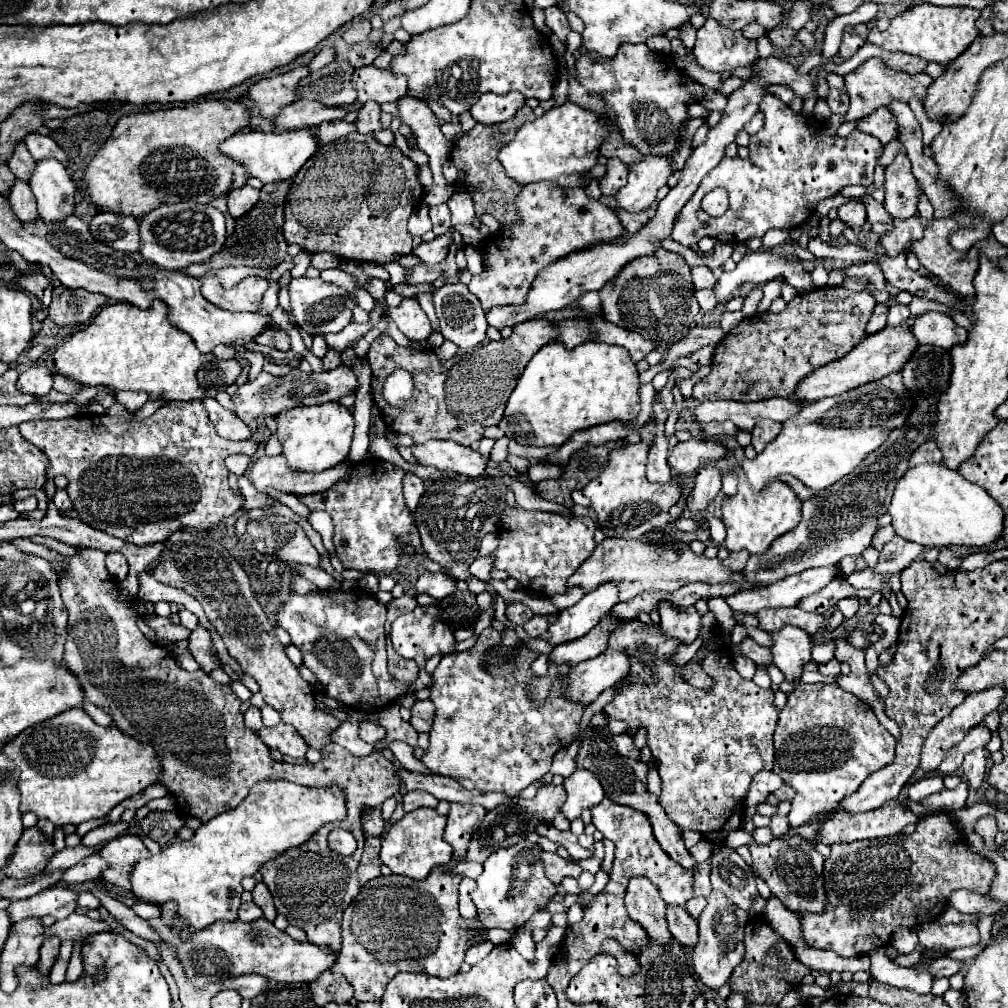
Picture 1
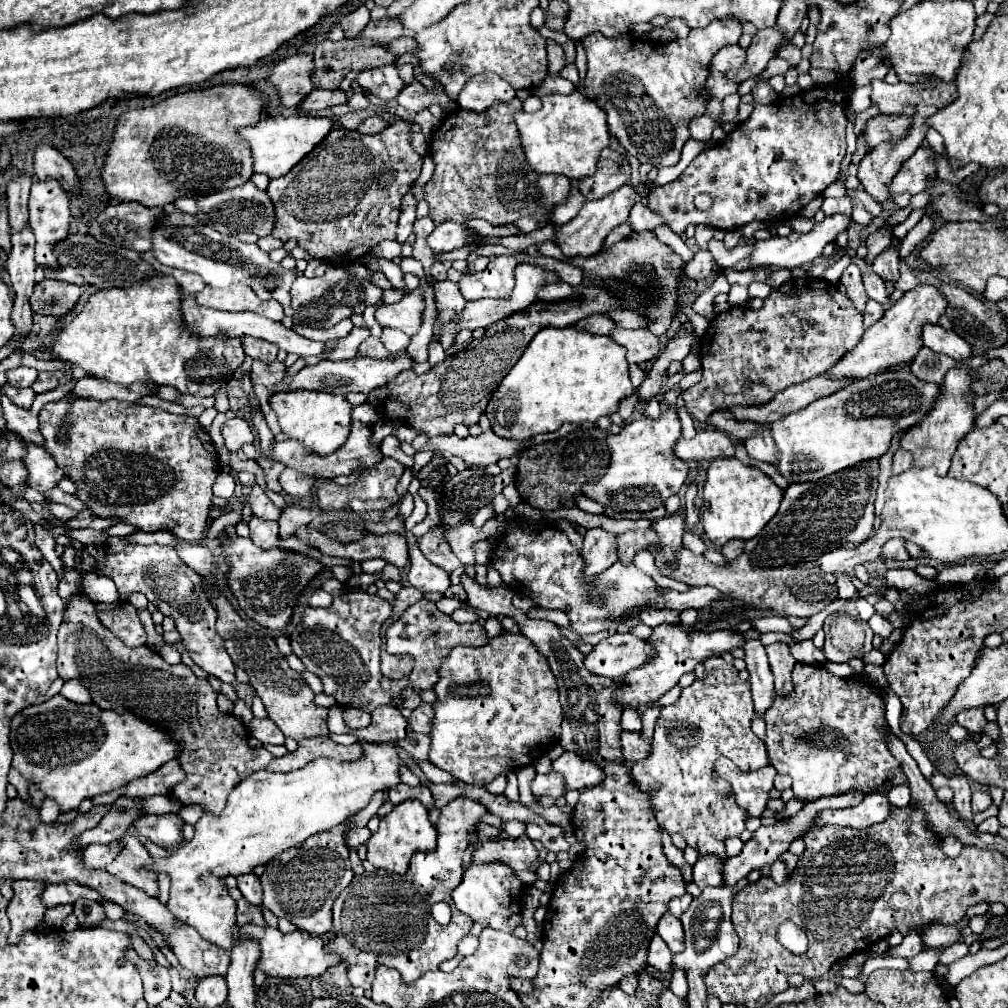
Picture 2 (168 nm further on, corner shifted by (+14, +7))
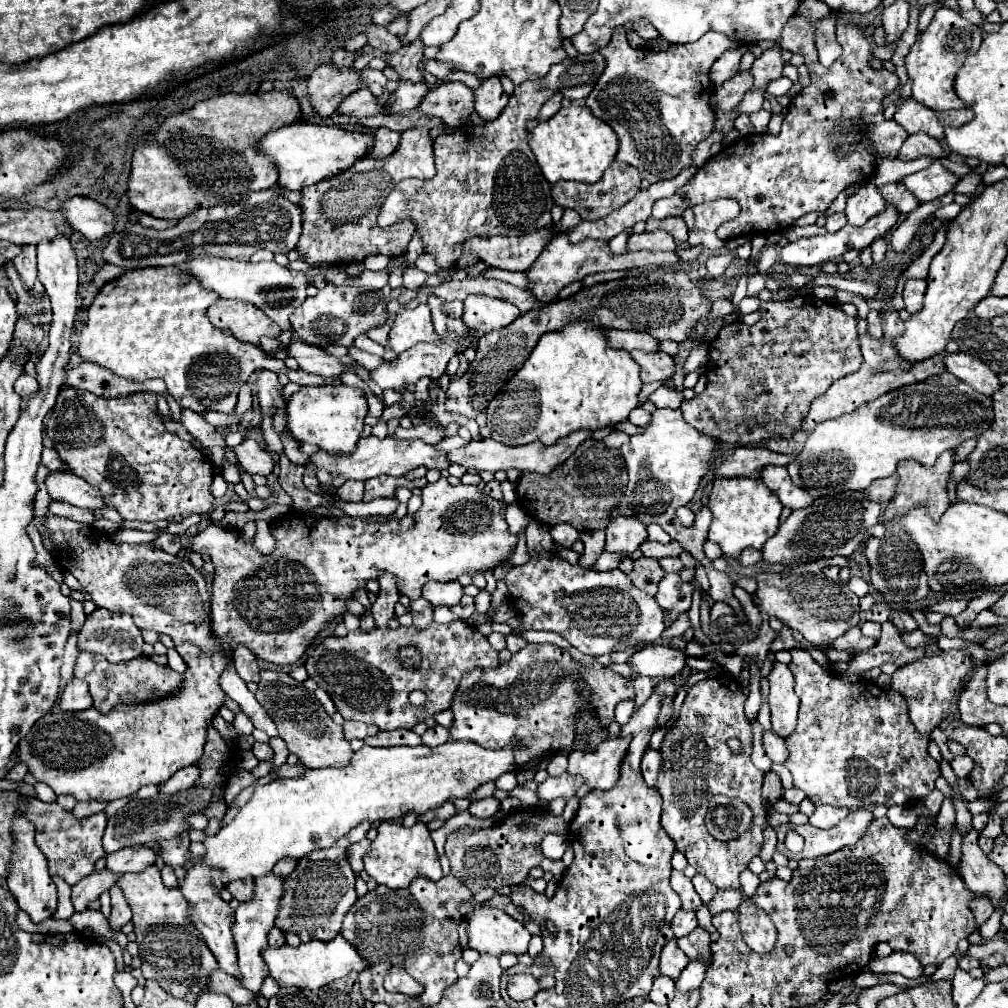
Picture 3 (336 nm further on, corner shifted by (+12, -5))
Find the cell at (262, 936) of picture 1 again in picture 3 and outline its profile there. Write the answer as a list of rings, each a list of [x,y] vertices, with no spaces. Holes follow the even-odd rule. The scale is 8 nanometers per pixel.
[[[336,937],[332,941],[318,941],[312,939],[308,943],[300,943],[298,947],[280,945],[280,947],[268,947],[262,951],[262,957],[270,969],[270,977],[278,983],[278,987],[298,987],[298,989],[320,989],[336,979],[346,977],[352,971],[362,971],[368,965],[364,965],[364,959],[358,957],[356,949],[344,937]]]

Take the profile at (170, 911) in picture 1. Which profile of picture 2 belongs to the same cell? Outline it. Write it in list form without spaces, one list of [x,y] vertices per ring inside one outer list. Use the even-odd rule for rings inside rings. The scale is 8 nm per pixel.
[[[167,874],[158,875],[159,900],[167,904],[170,891],[170,878]]]

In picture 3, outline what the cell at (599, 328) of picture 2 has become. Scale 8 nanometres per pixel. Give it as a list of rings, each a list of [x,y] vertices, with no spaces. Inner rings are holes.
[[[608,329],[606,331],[606,341],[610,347],[614,349],[624,349],[624,351],[632,351],[632,349],[642,349],[642,351],[658,351],[658,339],[650,337],[648,333],[640,333],[640,331],[616,331],[616,329]]]

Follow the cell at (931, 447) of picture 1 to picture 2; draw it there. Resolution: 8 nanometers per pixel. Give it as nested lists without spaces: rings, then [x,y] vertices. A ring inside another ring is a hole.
[[[898,449],[894,453],[894,463],[892,463],[892,475],[898,475],[898,473],[904,473],[906,469],[910,469],[912,465],[912,455],[904,449]]]

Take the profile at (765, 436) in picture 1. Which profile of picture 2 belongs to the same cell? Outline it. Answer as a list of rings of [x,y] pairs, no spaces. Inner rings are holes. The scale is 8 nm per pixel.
[[[770,429],[760,431],[756,437],[746,439],[744,445],[746,445],[748,455],[758,459],[758,461],[764,461],[764,463],[770,463],[770,465],[774,465],[774,461],[778,461],[778,449],[774,445]]]

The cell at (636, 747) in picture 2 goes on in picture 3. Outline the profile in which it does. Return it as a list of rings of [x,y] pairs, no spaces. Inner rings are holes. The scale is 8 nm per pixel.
[[[646,749],[644,757],[642,757],[642,775],[644,775],[644,781],[648,787],[654,787],[656,783],[656,775],[658,775],[658,769],[660,769],[660,763],[662,763],[662,757],[656,749]]]

